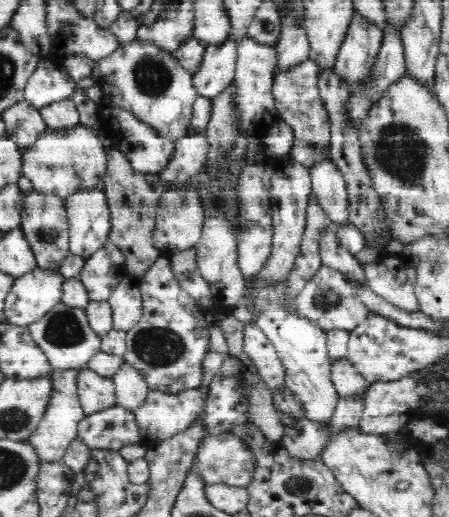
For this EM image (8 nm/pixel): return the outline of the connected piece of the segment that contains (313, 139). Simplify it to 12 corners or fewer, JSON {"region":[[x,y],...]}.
{"region":[[318,63],[277,74],[281,120],[297,141],[329,158],[330,113],[319,97]]}

